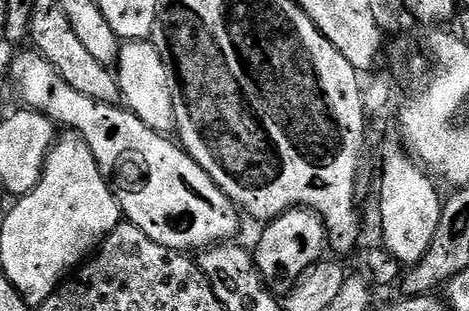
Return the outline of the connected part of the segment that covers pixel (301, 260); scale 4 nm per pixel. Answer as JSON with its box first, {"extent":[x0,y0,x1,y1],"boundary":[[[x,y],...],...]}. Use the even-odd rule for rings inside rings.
{"extent":[253,208,329,294],"boundary":[[[292,208],[280,214],[278,218],[270,221],[267,228],[259,236],[259,245],[253,248],[255,265],[261,274],[261,278],[266,282],[267,287],[276,294],[287,294],[298,281],[306,274],[307,269],[313,267],[324,259],[323,251],[328,251],[329,241],[327,238],[327,227],[323,224],[323,219],[310,208]]]}

